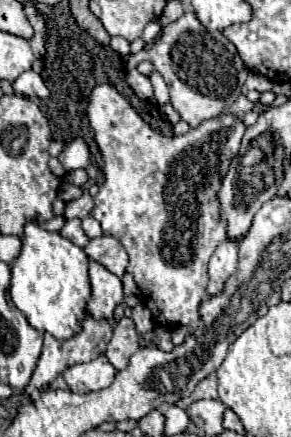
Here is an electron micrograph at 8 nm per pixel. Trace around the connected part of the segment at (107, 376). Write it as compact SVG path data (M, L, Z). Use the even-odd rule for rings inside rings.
M104 354L86 364L74 364L64 370L64 380L72 392L96 392L108 388L114 380L114 366L108 362Z

